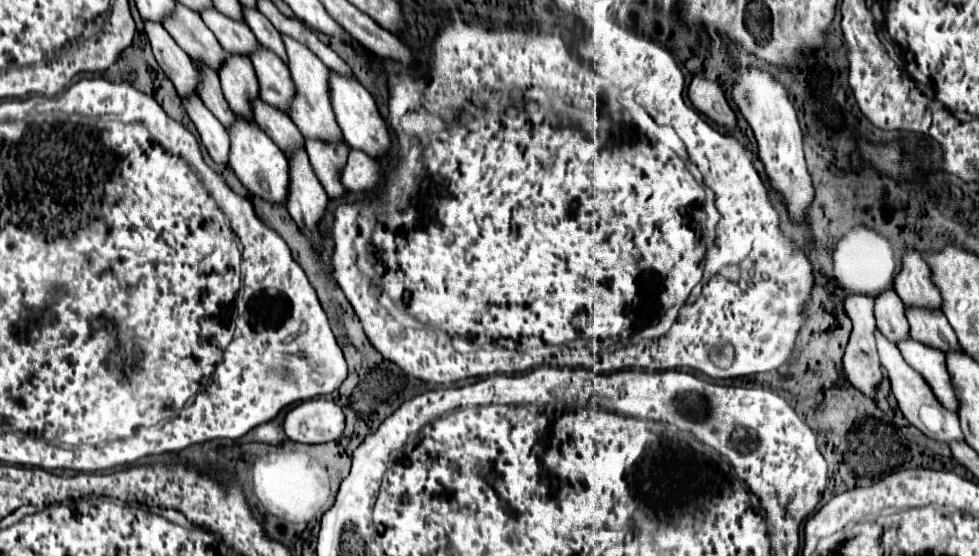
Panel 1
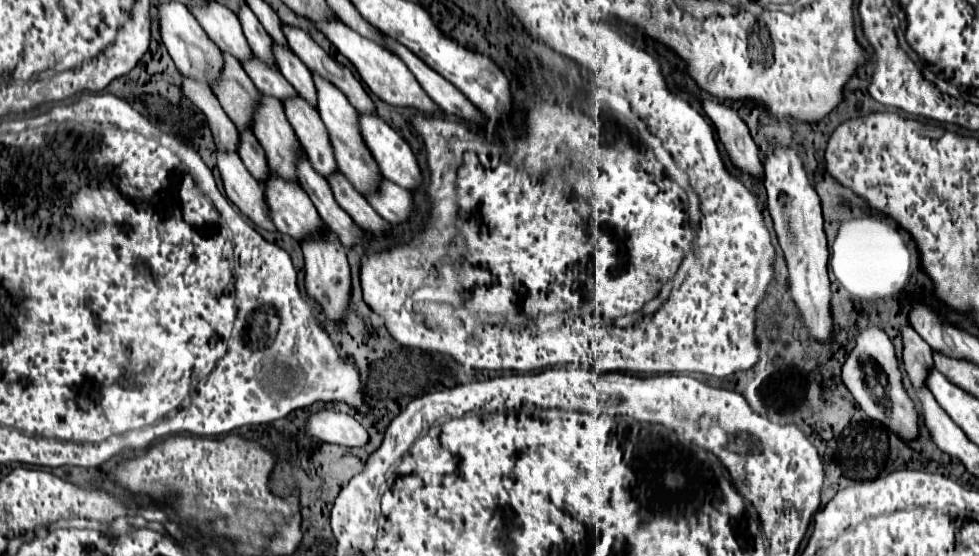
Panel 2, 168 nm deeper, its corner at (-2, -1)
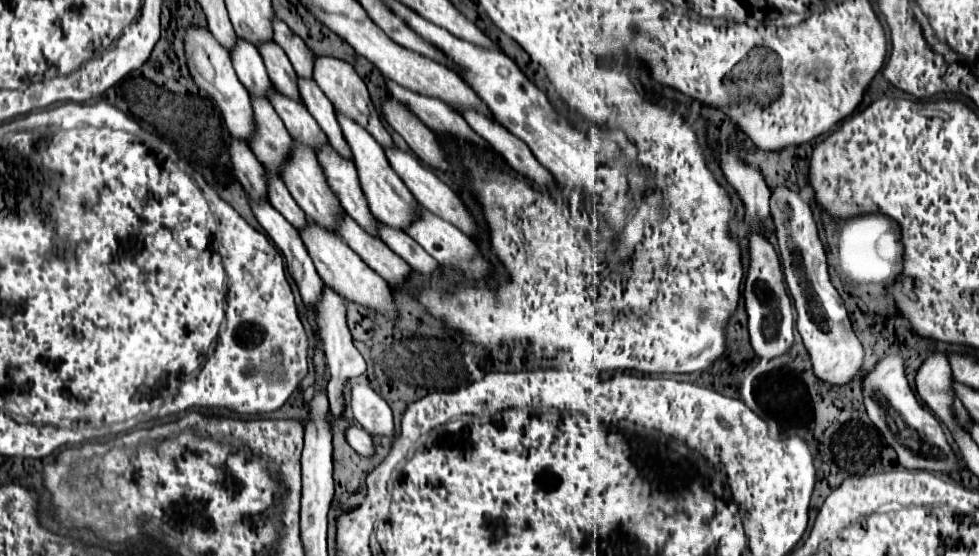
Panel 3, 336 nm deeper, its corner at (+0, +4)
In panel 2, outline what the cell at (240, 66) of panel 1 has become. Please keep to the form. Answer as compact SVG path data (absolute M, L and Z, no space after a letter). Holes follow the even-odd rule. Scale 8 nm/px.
M263 95L261 105L255 111L253 133L267 153L271 171L281 179L299 183L297 161L303 157L303 147L291 129L291 123L287 123L279 99Z

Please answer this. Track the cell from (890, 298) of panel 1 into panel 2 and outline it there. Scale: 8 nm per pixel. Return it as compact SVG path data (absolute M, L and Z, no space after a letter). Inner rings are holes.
M911 325L901 327L903 333L903 363L913 387L927 387L927 375L933 369L933 349L919 337Z

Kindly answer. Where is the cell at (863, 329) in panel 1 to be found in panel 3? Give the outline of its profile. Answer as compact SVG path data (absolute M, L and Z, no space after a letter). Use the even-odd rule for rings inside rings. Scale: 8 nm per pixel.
M901 354L883 356L871 372L861 374L859 382L863 392L863 404L867 408L871 422L879 428L883 438L895 448L899 462L905 468L937 470L937 472L953 472L961 468L951 446L947 444L947 438L943 434L939 420L917 402L905 378Z

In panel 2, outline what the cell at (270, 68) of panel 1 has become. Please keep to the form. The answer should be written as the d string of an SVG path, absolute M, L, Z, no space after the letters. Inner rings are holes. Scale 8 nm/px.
M295 97L291 101L283 103L285 115L289 123L293 125L313 169L321 177L329 177L331 173L339 171L339 165L335 163L335 151L331 145L331 139L327 135L327 129L317 113L305 99Z

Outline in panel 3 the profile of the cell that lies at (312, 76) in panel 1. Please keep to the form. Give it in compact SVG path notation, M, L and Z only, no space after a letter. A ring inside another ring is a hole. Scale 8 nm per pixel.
M335 110L337 114L337 122L341 126L341 132L345 136L345 142L349 144L349 150L353 154L353 164L357 168L357 176L359 176L359 184L361 190L367 198L369 210L375 218L379 218L381 222L393 226L393 228L403 228L413 220L413 194L409 194L407 186L401 182L401 178L397 178L397 174L393 174L383 148L379 146L379 142L357 122L353 122L351 118L347 118L345 114L341 114L339 110Z

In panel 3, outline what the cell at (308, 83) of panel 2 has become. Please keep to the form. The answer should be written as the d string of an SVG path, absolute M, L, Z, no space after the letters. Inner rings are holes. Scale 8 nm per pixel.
M297 76L297 86L299 86L299 94L301 94L301 100L303 104L307 106L307 110L313 114L313 118L317 120L317 124L321 126L321 130L327 134L329 142L333 144L333 148L345 156L345 158L351 158L351 152L349 152L349 146L341 134L341 128L337 124L337 118L335 118L335 108L333 104L329 102L329 98L325 98L323 90L317 86L317 82L313 82L311 78L303 78L303 76Z

